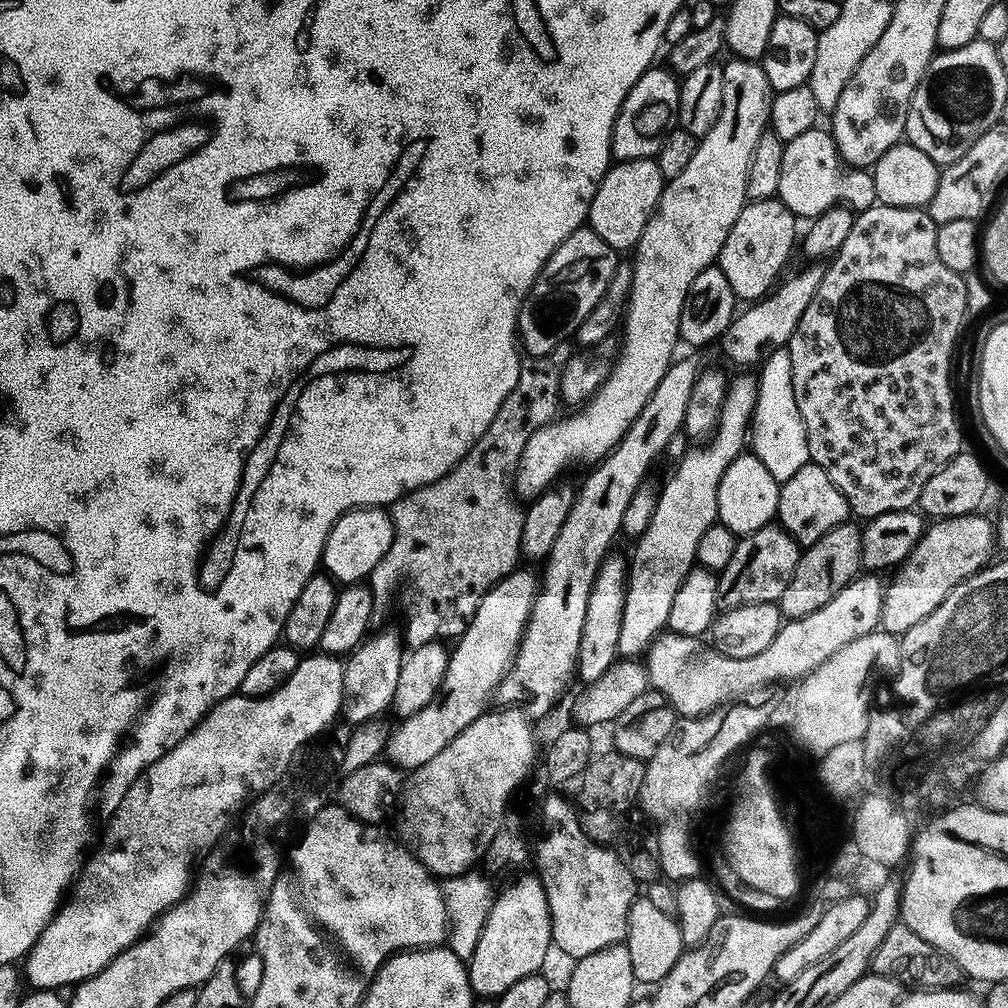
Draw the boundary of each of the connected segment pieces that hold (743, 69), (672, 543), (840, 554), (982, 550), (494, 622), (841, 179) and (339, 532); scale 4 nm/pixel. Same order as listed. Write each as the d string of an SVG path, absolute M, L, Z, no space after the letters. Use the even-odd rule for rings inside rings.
M739 58L729 61L722 68L725 82L724 105L717 125L709 133L703 134L699 141L701 144L689 158L688 165L673 180L671 177L667 181L664 196L652 215L652 221L646 226L646 234L642 234L640 243L634 249L636 260L632 264L632 295L628 298L622 325L620 357L616 360L614 370L608 381L595 389L596 397L585 406L584 412L574 413L569 420L561 419L557 423L547 424L538 434L534 434L534 438L530 438L514 477L514 491L517 497L525 501L531 502L548 491L561 479L559 476L567 468L572 468L575 464L596 466L611 455L623 442L634 422L638 421L638 416L646 409L646 404L653 398L654 392L677 359L676 344L681 343L680 319L682 306L686 306L686 294L690 294L694 278L698 278L698 274L719 261L722 246L726 246L726 238L730 238L730 230L734 230L734 222L738 222L744 205L749 203L748 175L754 150L758 150L758 142L769 131L772 118L774 93L763 67L759 63Z
M731 385L727 389L727 396L725 398L724 409L721 412L720 424L717 426L714 435L707 441L706 446L698 452L692 452L680 465L676 468L676 473L663 485L660 501L657 502L657 509L654 511L653 521L650 522L649 528L645 533L642 533L638 539L638 543L635 545L636 557L631 557L630 560L630 571L628 574L628 593L626 594L626 604L624 606L624 613L622 614L622 636L620 638L620 654L625 661L632 662L637 658L635 656L643 657L647 653L648 649L652 647L654 641L667 629L668 623L670 622L670 609L674 606L674 598L678 598L678 590L682 590L682 582L692 569L697 567L696 555L698 554L698 542L702 542L702 537L706 535L706 530L717 527L718 521L720 519L720 507L718 506L718 494L720 493L720 487L722 486L722 478L726 474L726 470L732 465L738 457L745 455L746 449L744 447L749 447L750 444L750 425L753 423L754 417L756 415L756 399L760 393L760 385L756 385L752 388L738 388L735 385Z
M849 522L838 526L834 532L826 534L817 544L810 545L803 549L803 556L794 570L793 580L790 586L786 586L786 594L782 594L779 602L780 615L785 621L791 622L810 618L822 610L853 580L857 579L862 568L864 555L862 554L863 535L857 534L855 523ZM856 532L856 537L850 537Z
M984 514L950 518L933 523L925 531L920 544L899 569L900 577L896 585L891 585L890 596L904 600L900 612L885 611L882 628L889 637L903 638L907 632L914 630L930 614L934 614L948 600L948 595L971 576L977 576L993 563L992 551L997 551L998 541L993 521L988 521Z
M517 570L511 575L505 577L505 579L501 581L501 583L496 584L495 587L492 588L490 594L488 594L486 598L483 599L482 604L478 608L477 614L475 614L474 618L468 622L467 626L465 627L463 636L459 637L459 640L457 641L458 646L456 648L453 647L453 650L451 651L447 666L446 678L443 679L443 686L440 694L436 697L435 702L432 703L430 707L427 707L426 710L421 712L421 714L414 716L413 719L405 725L406 732L402 736L402 750L400 752L401 765L399 764L399 767L401 769L404 769L408 772L416 772L418 771L416 769L424 768L434 763L440 756L444 755L445 757L447 753L449 753L452 750L452 748L455 747L457 741L459 741L461 737L463 737L465 733L468 732L470 726L472 726L474 722L480 720L481 717L483 717L487 713L487 710L489 709L487 707L489 706L490 702L493 703L493 700L497 695L499 687L502 685L505 678L509 675L510 671L512 670L514 661L520 649L522 638L524 636L528 623L530 621L530 617L532 615L535 599L539 592L540 586L537 577L534 578L530 573L524 571L525 570Z
M817 126L811 128L802 138L787 141L782 158L782 186L779 200L797 218L811 222L818 216L825 216L831 208L843 201L853 213L865 212L877 203L873 173L868 170L848 170L836 148L831 131ZM844 196L844 200L842 199Z
M356 509L347 512L331 528L324 547L322 561L325 573L342 586L356 586L367 581L375 572L382 558L390 552L394 542L394 528L391 515L379 509Z

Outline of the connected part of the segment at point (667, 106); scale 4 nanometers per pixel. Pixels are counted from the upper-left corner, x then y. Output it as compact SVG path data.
M653 66L630 90L626 102L616 119L612 135L612 154L617 161L656 160L668 140L672 123L680 115L681 81L667 67Z

